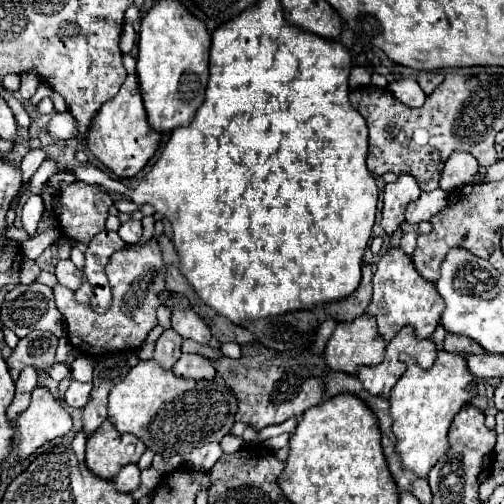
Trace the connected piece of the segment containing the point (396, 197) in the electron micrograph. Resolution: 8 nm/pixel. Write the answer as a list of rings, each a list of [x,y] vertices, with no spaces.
[[[410,174],[398,176],[394,184],[386,184],[384,188],[384,208],[382,208],[382,228],[388,236],[392,236],[398,226],[404,222],[404,208],[420,196],[420,188]]]

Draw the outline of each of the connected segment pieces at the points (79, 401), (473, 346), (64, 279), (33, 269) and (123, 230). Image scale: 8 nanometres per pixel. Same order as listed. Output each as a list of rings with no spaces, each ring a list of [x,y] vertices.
[[[72,380],[66,394],[64,394],[64,402],[72,408],[82,408],[86,406],[88,402],[88,396],[90,396],[90,390],[92,390],[92,382],[88,384],[82,384],[82,382],[76,382]]]
[[[448,334],[444,340],[446,352],[468,352],[468,354],[482,354],[484,350],[478,346],[478,342],[470,338],[462,338],[460,334]]]
[[[58,260],[54,274],[58,282],[70,290],[78,290],[82,286],[82,272],[72,264],[72,260]]]
[[[24,258],[24,260],[22,261],[22,265],[28,265],[28,269],[27,268],[21,269],[20,284],[30,285],[36,282],[36,279],[40,273],[40,268],[35,263],[35,261]]]
[[[128,220],[126,224],[120,226],[118,234],[120,234],[120,238],[122,238],[126,244],[136,244],[136,242],[140,242],[140,238],[142,238],[142,222],[140,222],[140,220]]]

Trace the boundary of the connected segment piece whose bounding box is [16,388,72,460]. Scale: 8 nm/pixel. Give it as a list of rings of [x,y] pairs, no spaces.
[[[34,388],[32,404],[16,418],[16,440],[20,458],[28,458],[48,440],[62,438],[72,428],[66,408],[50,394],[50,390]]]

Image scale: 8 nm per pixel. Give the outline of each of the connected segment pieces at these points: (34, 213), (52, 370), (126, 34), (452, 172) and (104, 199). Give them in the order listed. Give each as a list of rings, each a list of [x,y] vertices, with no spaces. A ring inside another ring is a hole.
[[[30,194],[26,204],[22,206],[22,224],[28,234],[36,234],[36,224],[44,214],[44,200],[38,194]]]
[[[54,364],[54,366],[46,368],[46,374],[48,374],[52,380],[56,380],[56,382],[62,382],[64,378],[70,378],[70,372],[68,372],[68,368],[66,368],[64,364]]]
[[[126,24],[126,26],[124,26],[124,30],[122,30],[122,38],[120,38],[120,50],[122,50],[124,54],[130,54],[130,50],[132,50],[132,46],[134,46],[134,42],[136,42],[134,28]]]
[[[456,152],[444,166],[444,172],[440,178],[440,188],[446,192],[452,192],[456,188],[472,184],[476,174],[478,174],[476,158],[466,152]]]
[[[76,182],[62,190],[58,198],[62,204],[58,226],[64,236],[88,244],[96,234],[104,230],[112,198],[102,192],[100,186]]]

